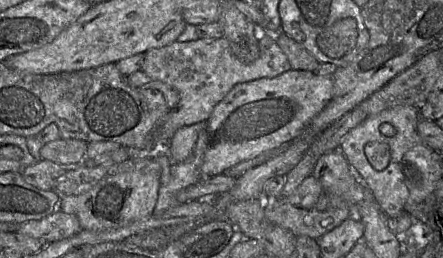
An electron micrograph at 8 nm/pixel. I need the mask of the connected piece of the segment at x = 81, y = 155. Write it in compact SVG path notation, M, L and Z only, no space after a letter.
M63 139L43 144L40 159L49 160L64 167L72 167L85 162L88 143L79 139Z

